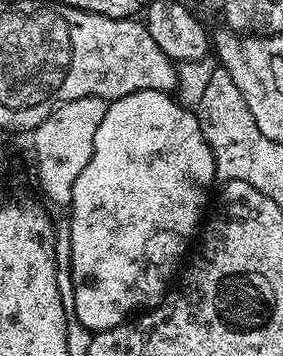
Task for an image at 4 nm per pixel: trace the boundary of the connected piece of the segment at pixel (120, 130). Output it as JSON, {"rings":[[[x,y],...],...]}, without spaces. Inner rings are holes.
{"rings":[[[139,90],[135,94],[127,94],[123,98],[112,101],[106,107],[103,114],[103,122],[99,122],[99,130],[95,130],[91,162],[87,162],[87,166],[83,166],[79,178],[75,178],[71,201],[73,213],[68,213],[67,216],[71,228],[69,276],[74,282],[74,312],[77,320],[89,332],[96,334],[103,330],[111,330],[142,310],[156,308],[165,299],[171,285],[174,283],[175,277],[178,275],[179,269],[182,267],[183,261],[186,259],[187,253],[190,251],[189,240],[185,236],[194,235],[193,237],[196,237],[199,229],[202,227],[203,217],[207,212],[207,205],[211,200],[209,187],[215,184],[215,174],[216,168],[213,165],[212,152],[204,140],[203,131],[200,130],[200,124],[196,115],[186,105],[174,99],[170,93],[156,92],[155,90]]]}

